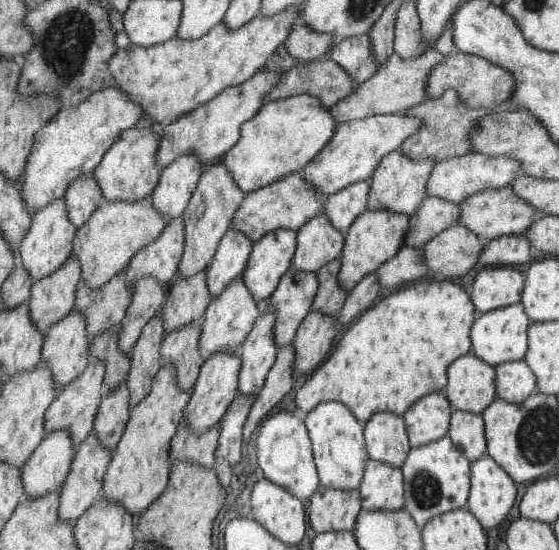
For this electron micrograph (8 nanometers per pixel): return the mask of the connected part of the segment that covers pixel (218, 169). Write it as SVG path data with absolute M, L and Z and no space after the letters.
M210 164L204 171L203 178L199 180L199 187L192 195L188 208L184 211L183 221L186 228L186 250L179 264L179 272L172 283L180 279L191 278L200 271L206 270L204 266L210 264L212 256L215 256L218 242L231 229L231 220L239 210L246 193L236 184L231 172L224 164Z

